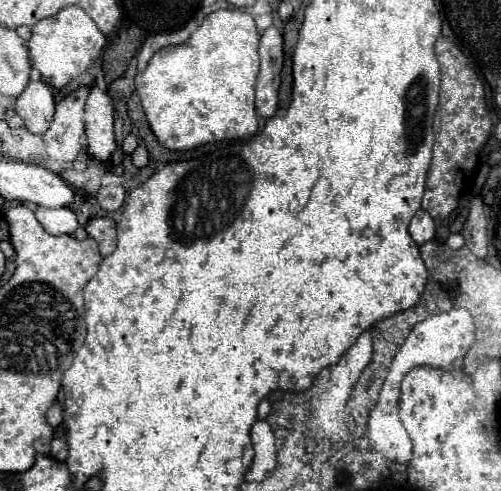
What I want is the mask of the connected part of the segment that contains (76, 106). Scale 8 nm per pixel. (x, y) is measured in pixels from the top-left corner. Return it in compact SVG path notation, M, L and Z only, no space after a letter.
M81 86L55 104L55 118L43 134L49 160L71 162L85 148L85 100L91 86Z

